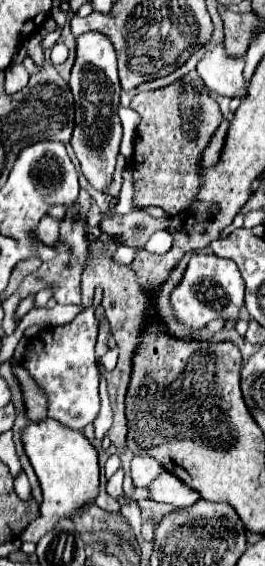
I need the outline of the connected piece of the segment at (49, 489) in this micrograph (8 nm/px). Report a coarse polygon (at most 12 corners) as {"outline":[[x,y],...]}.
{"outline":[[50,417],[22,445],[40,481],[40,517],[20,533],[38,543],[60,517],[96,499],[98,453]]}

